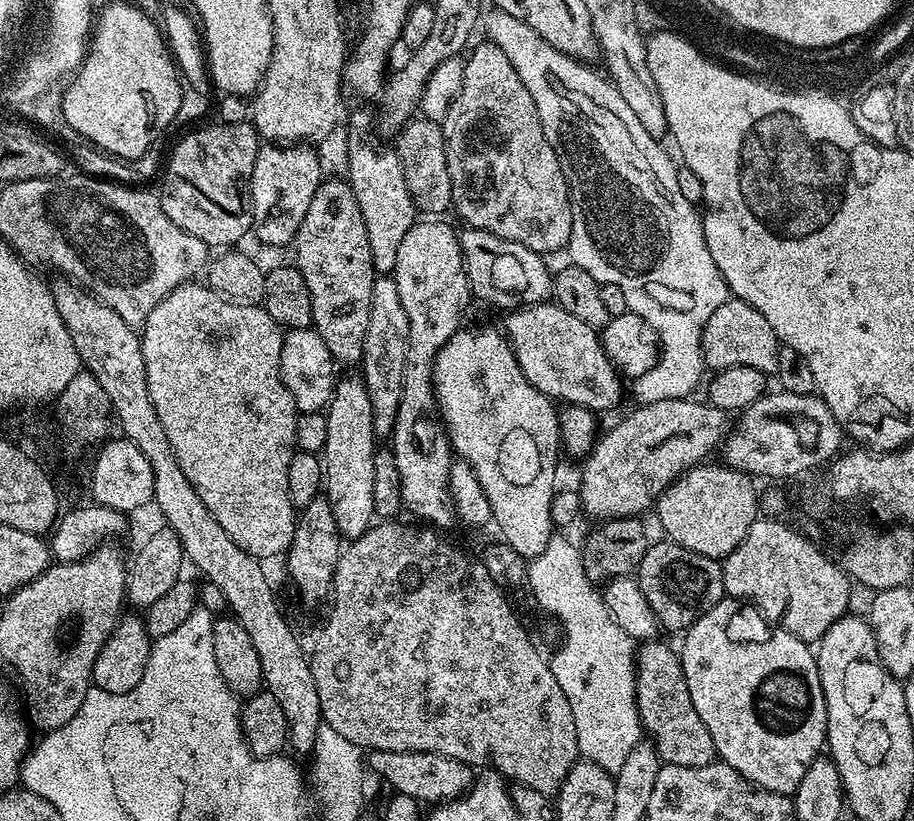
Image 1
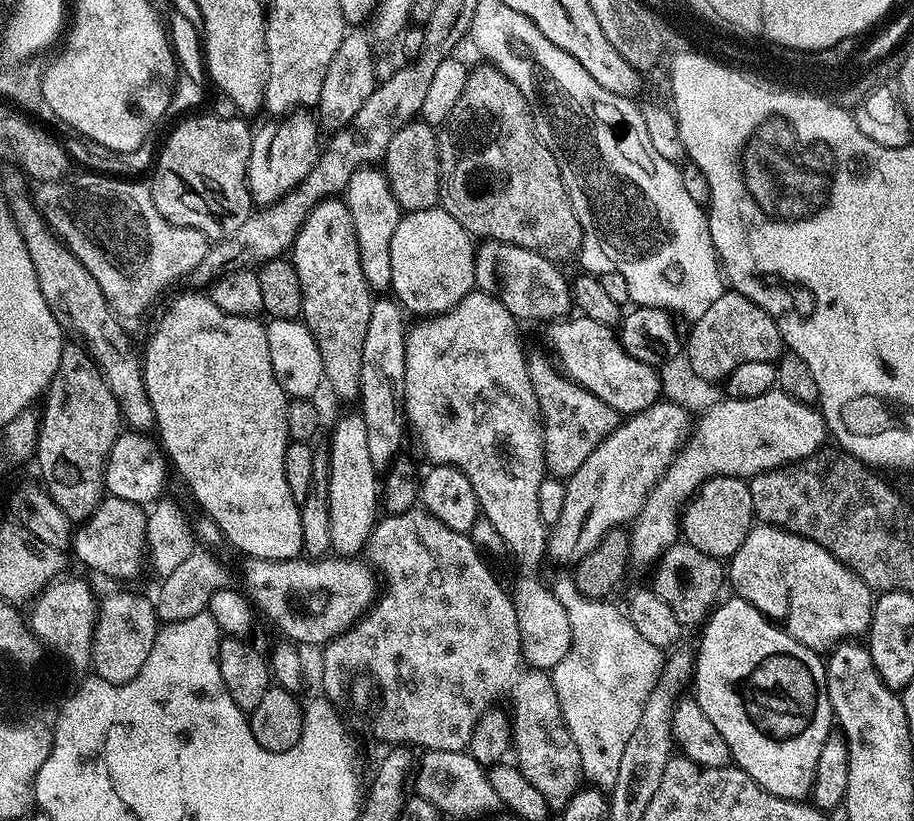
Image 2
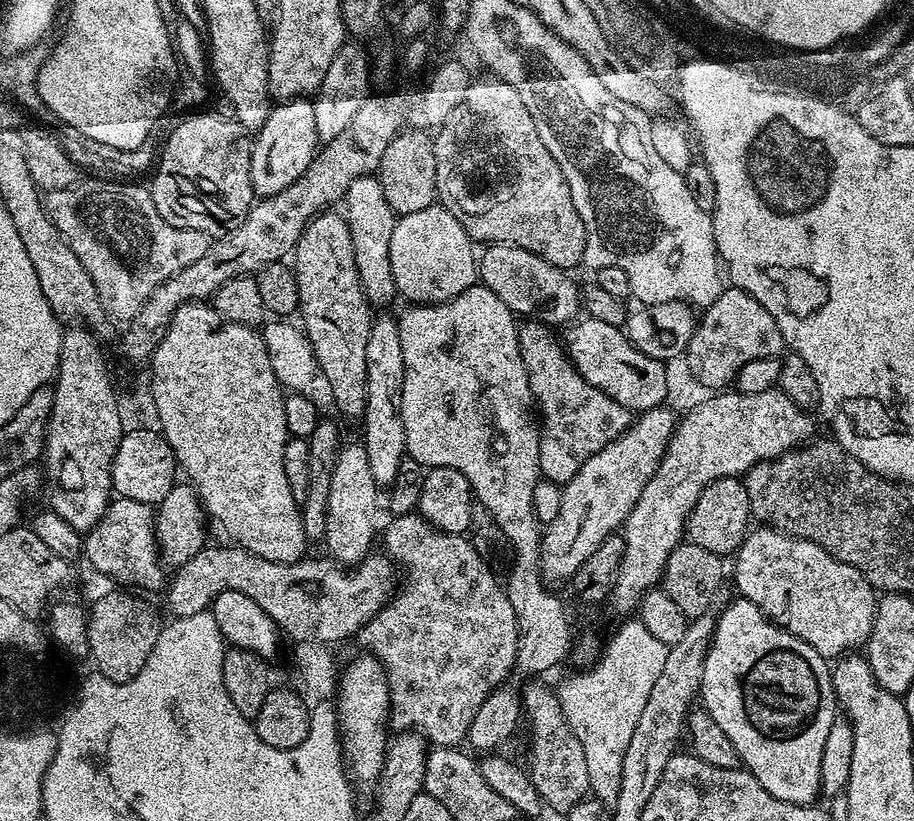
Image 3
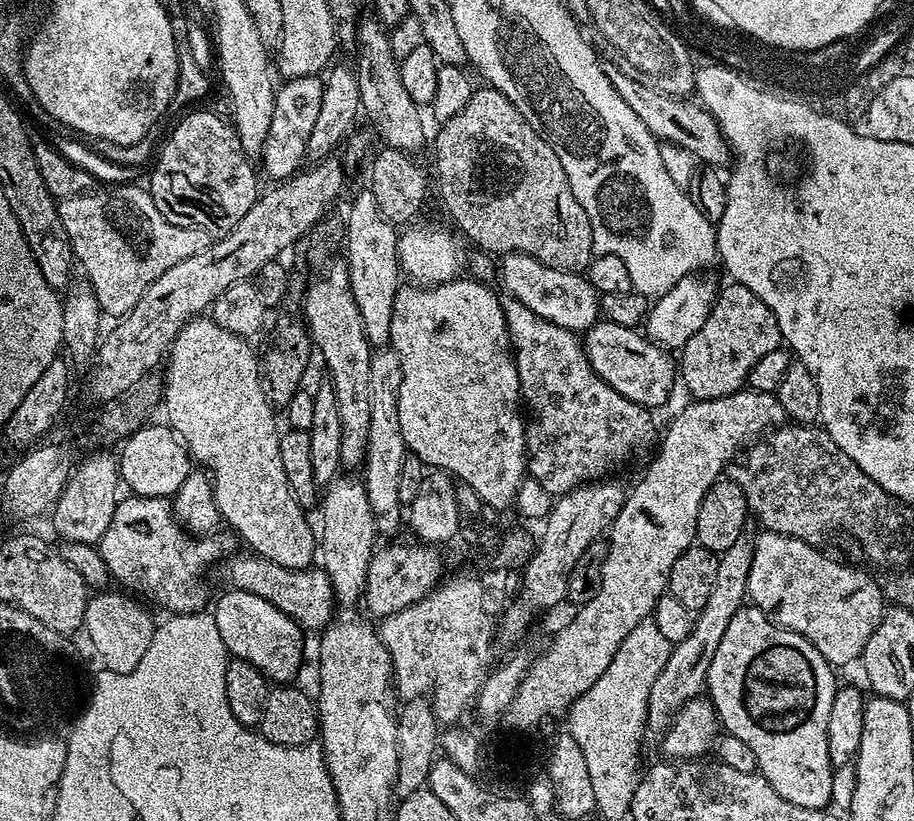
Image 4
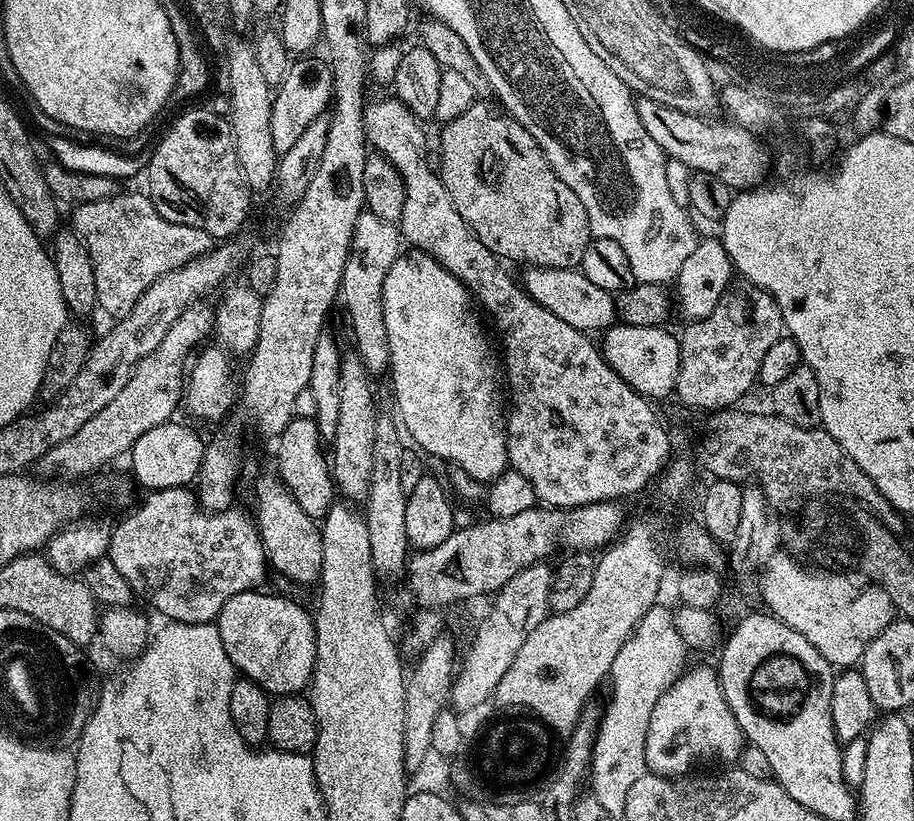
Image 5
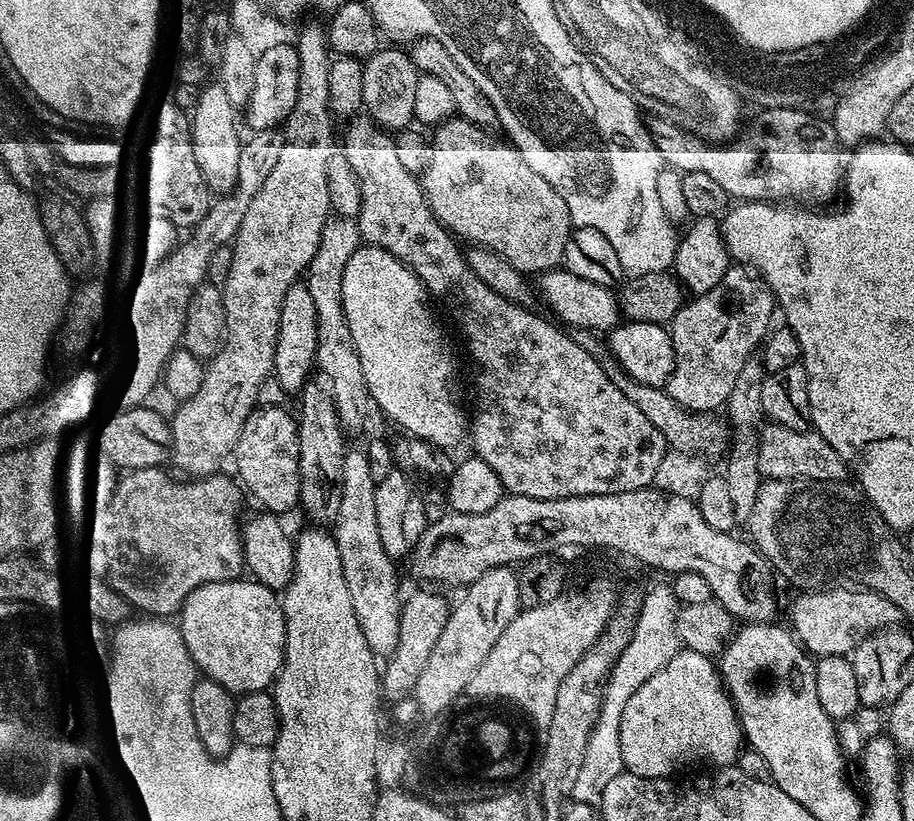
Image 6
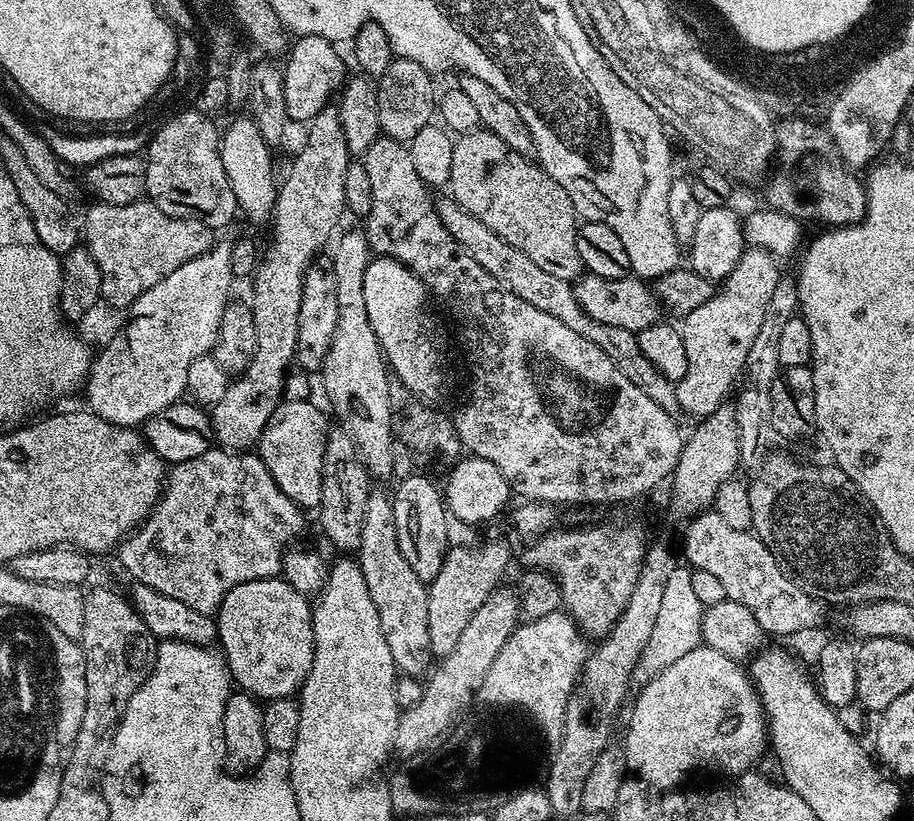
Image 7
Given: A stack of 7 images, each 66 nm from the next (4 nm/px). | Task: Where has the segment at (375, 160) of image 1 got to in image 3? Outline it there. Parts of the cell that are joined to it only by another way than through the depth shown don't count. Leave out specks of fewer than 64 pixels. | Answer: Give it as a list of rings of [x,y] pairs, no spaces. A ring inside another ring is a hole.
[[[375,175],[354,178],[350,190],[346,190],[342,208],[350,226],[350,238],[354,242],[358,278],[362,282],[362,290],[368,303],[373,306],[388,304],[398,296],[394,273],[390,266],[390,236],[394,233],[398,217],[393,212],[390,202],[386,202],[386,194],[379,179]]]

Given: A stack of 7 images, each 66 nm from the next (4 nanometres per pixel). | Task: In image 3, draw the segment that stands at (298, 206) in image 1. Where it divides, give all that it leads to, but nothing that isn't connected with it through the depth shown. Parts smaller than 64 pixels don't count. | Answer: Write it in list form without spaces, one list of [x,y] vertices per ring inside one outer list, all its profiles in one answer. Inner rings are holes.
[[[297,98],[277,103],[266,122],[255,133],[250,158],[252,191],[257,197],[267,198],[286,190],[290,182],[302,178],[306,166],[316,157],[321,143],[315,129],[315,106],[311,99]]]

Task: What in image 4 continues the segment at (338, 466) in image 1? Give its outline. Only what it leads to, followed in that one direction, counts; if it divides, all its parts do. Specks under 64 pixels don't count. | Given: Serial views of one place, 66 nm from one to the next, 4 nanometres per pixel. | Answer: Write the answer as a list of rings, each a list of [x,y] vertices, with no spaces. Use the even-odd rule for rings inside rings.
[[[337,474],[335,478],[323,489],[322,508],[324,513],[320,516],[320,528],[318,524],[318,552],[324,561],[322,567],[332,583],[332,594],[337,601],[344,604],[352,604],[361,599],[368,577],[368,567],[372,561],[372,554],[378,544],[376,531],[376,519],[370,510],[370,498],[364,489],[363,479],[356,474]]]

